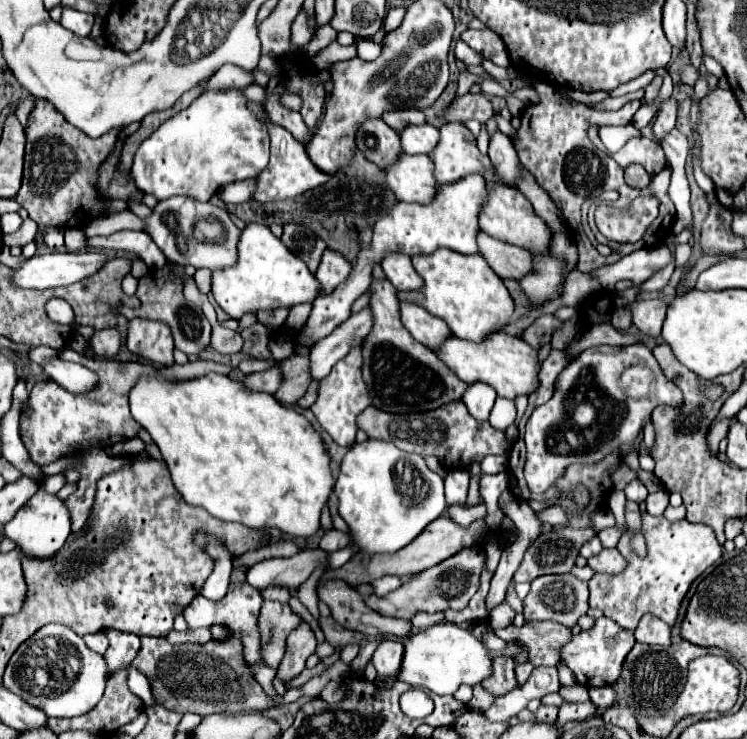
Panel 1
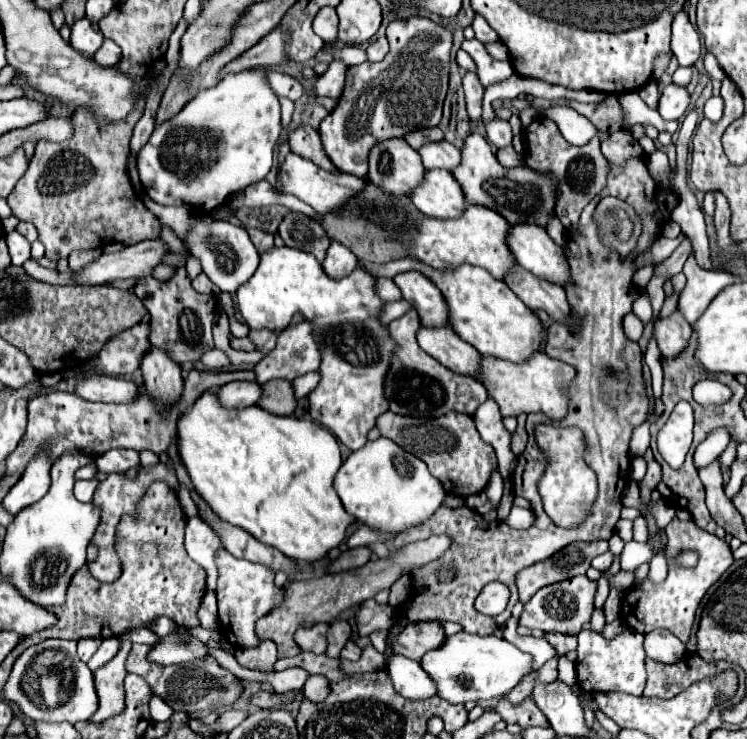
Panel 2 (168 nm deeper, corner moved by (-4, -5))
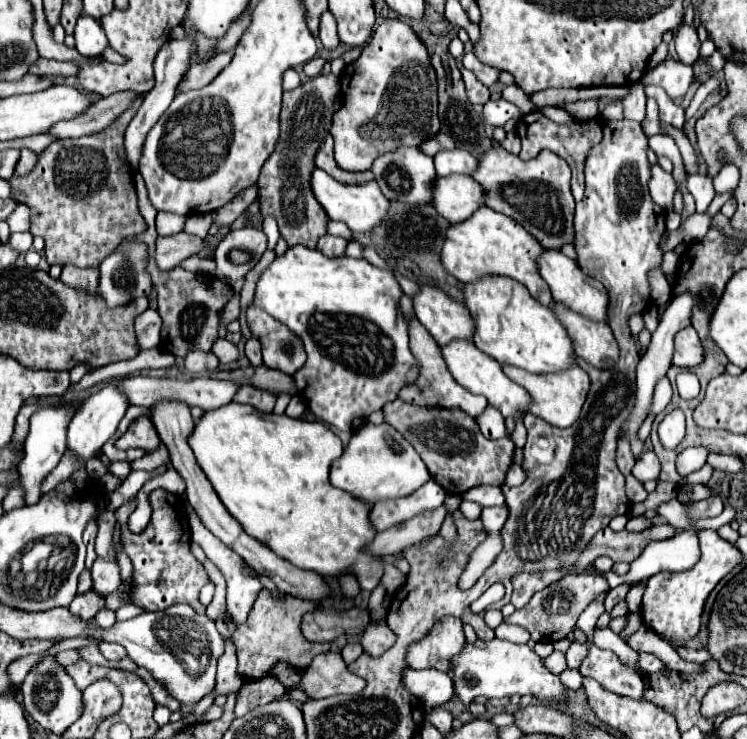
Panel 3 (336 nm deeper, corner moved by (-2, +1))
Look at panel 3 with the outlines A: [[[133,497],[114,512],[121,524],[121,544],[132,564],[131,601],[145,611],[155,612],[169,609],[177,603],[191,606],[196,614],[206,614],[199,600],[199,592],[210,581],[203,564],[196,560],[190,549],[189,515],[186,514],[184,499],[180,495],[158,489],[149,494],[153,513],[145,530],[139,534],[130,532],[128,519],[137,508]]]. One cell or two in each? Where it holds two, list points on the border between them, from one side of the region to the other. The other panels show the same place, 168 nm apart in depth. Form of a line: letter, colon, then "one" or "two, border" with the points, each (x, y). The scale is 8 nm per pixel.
A: one

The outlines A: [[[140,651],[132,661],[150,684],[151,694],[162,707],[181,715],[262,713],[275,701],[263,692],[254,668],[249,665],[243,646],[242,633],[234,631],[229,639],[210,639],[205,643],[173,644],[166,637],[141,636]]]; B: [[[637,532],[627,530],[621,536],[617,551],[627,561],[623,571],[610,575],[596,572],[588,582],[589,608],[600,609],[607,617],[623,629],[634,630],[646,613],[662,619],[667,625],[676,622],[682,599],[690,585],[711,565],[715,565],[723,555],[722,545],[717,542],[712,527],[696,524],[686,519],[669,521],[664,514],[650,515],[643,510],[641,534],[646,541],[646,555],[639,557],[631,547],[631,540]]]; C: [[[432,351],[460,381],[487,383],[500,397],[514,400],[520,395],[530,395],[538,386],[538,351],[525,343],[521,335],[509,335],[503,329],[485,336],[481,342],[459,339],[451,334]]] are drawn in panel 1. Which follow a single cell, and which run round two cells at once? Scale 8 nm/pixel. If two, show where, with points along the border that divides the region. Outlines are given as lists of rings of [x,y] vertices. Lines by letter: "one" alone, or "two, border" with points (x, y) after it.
A: one
B: one
C: one

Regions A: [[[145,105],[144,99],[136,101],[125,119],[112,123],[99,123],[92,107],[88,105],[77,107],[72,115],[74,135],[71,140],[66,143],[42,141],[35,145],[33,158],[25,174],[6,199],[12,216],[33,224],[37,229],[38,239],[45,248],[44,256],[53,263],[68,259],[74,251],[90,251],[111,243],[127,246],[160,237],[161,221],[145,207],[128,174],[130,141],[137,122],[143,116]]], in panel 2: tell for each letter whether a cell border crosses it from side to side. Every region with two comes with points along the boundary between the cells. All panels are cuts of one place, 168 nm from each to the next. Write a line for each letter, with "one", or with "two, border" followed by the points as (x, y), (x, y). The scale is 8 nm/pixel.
A: one

